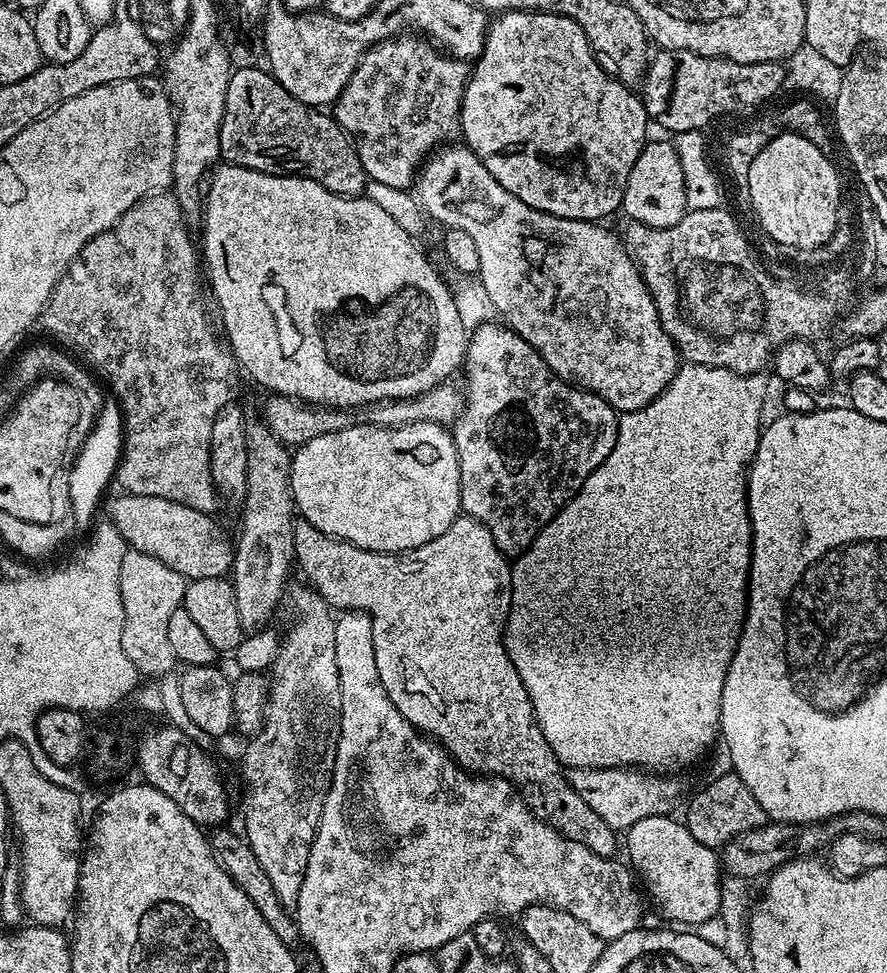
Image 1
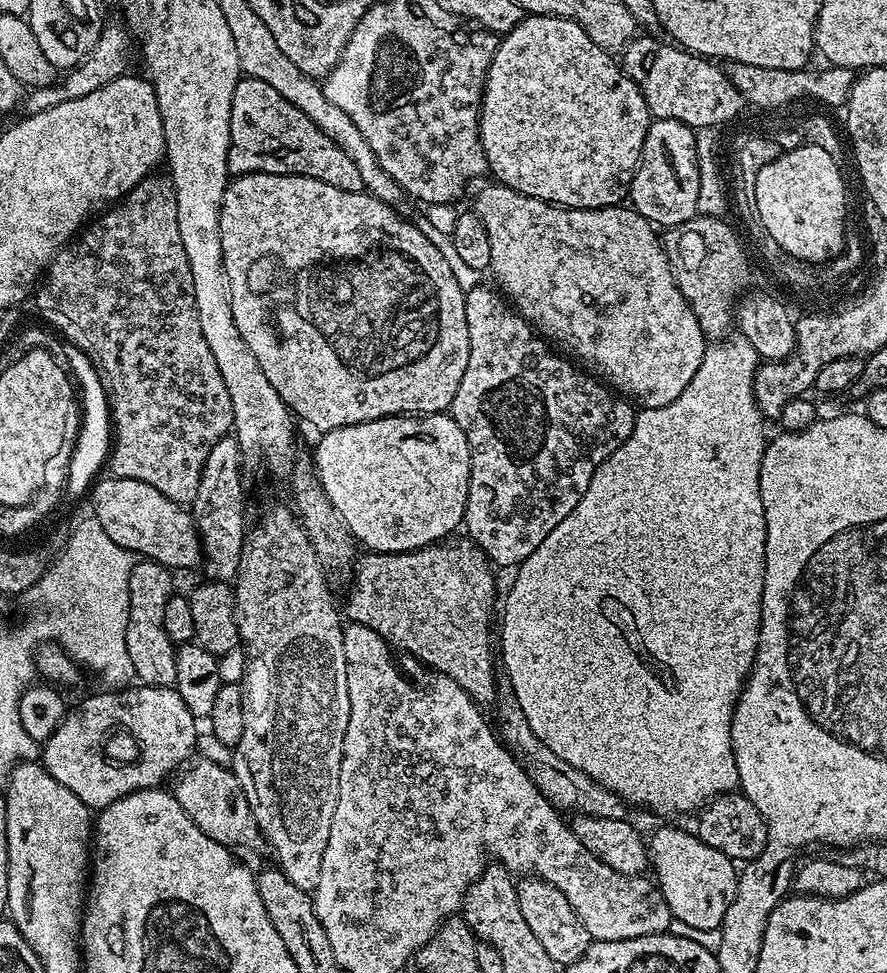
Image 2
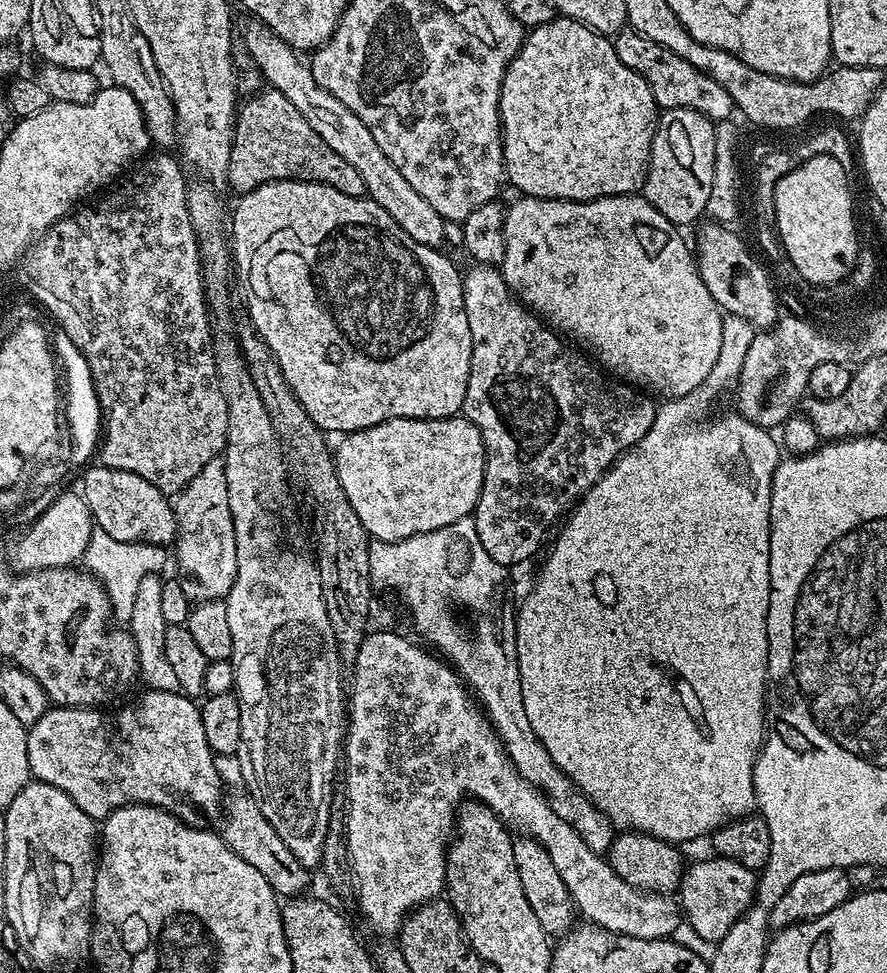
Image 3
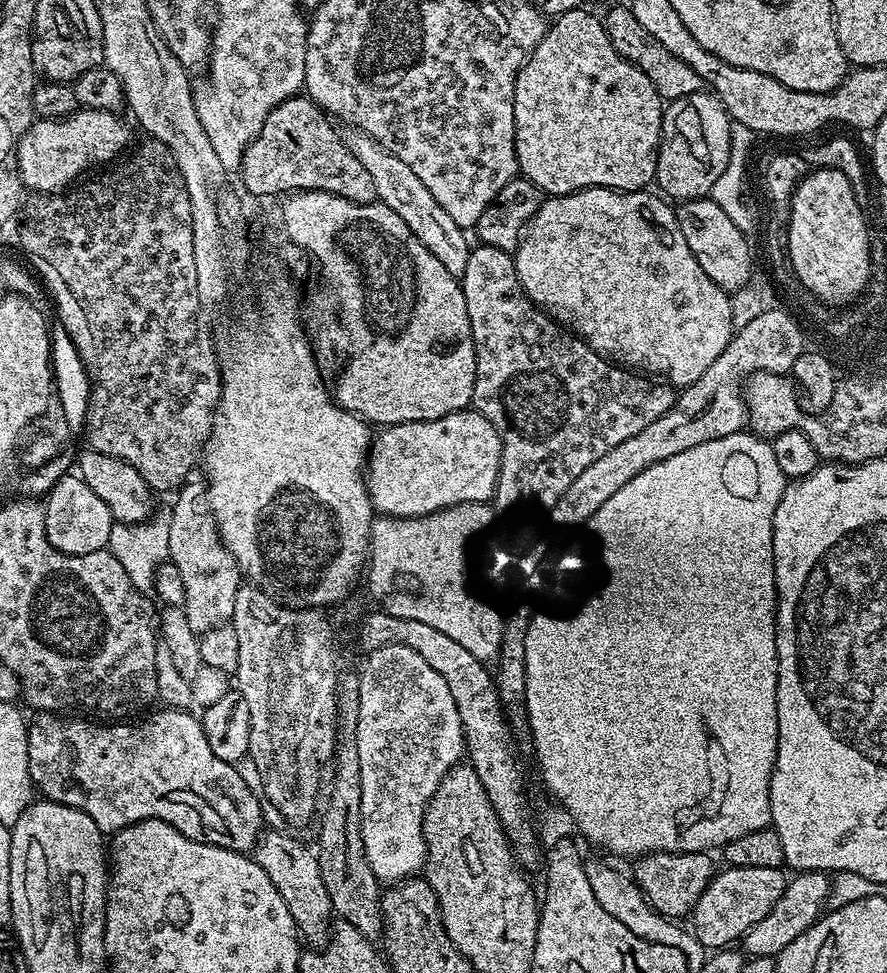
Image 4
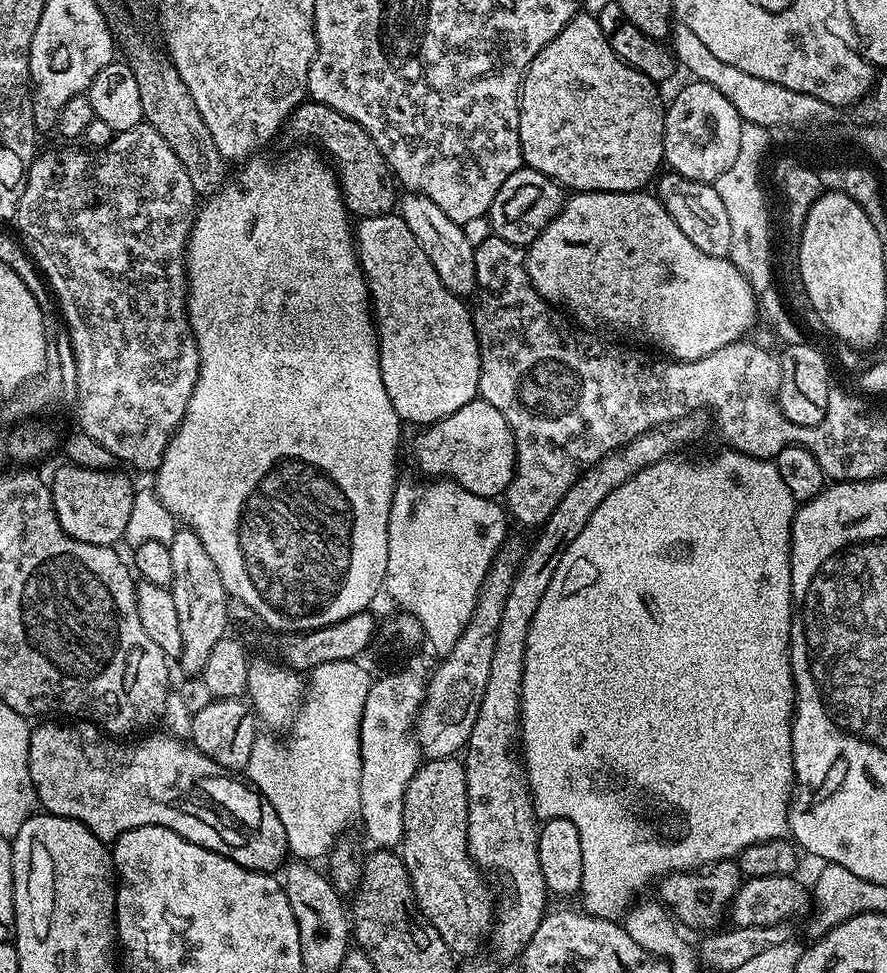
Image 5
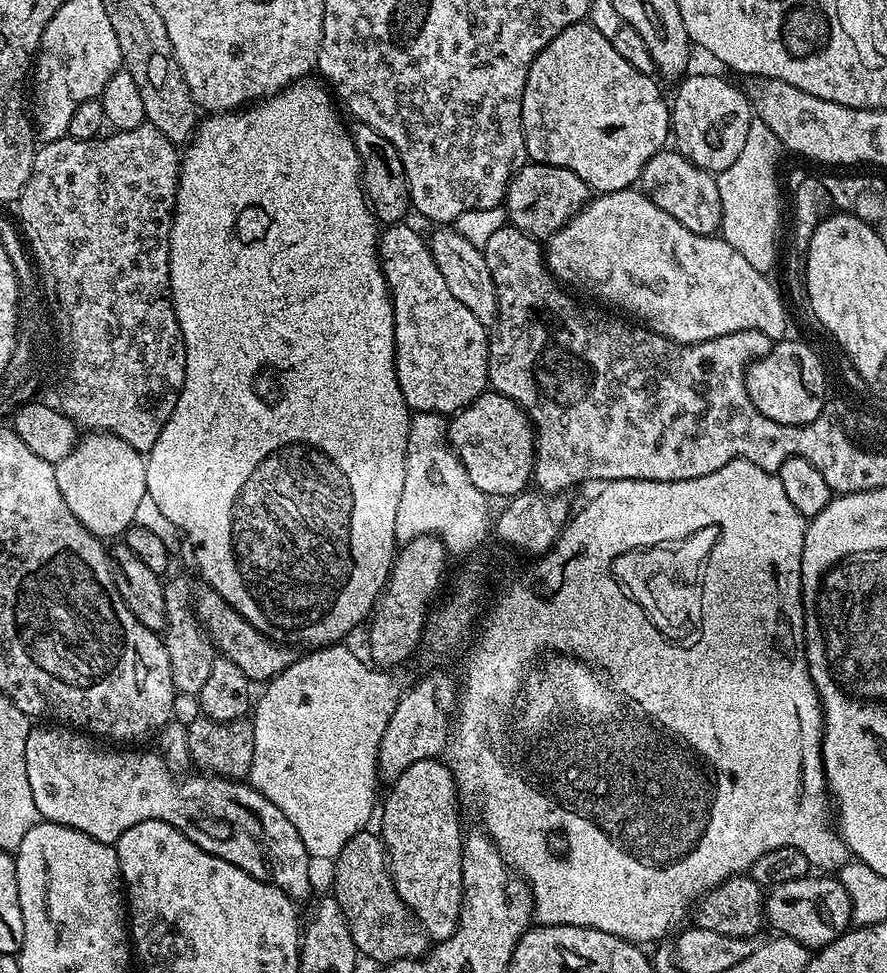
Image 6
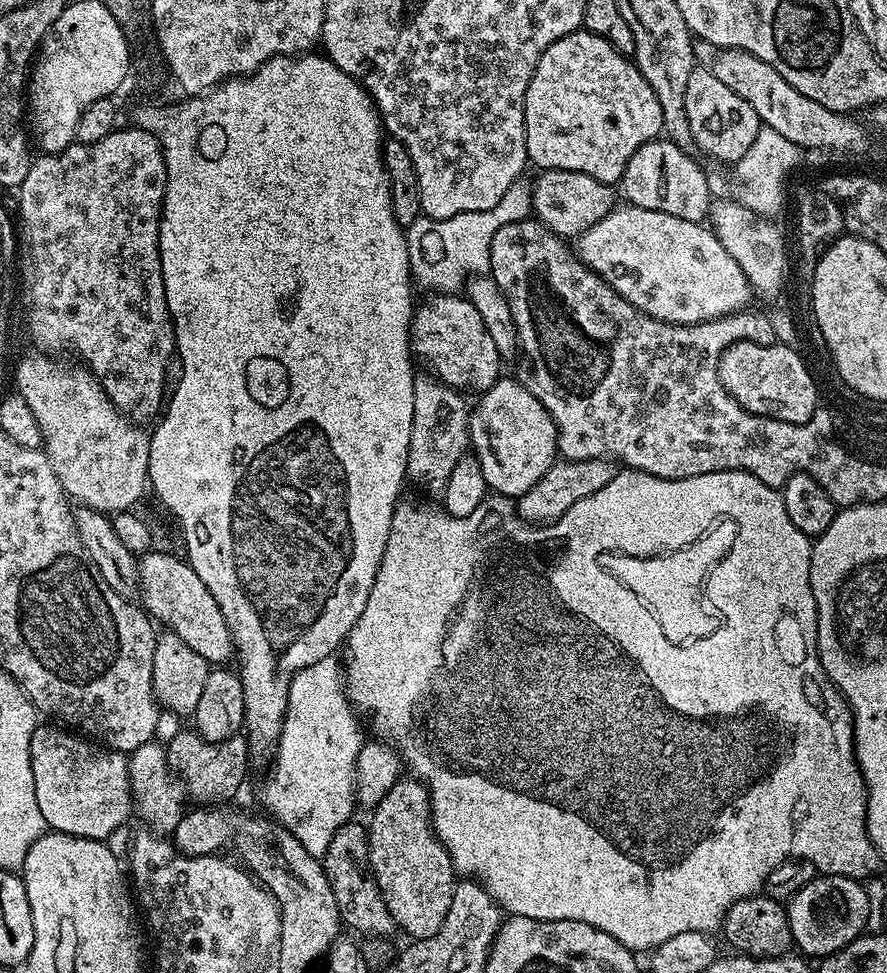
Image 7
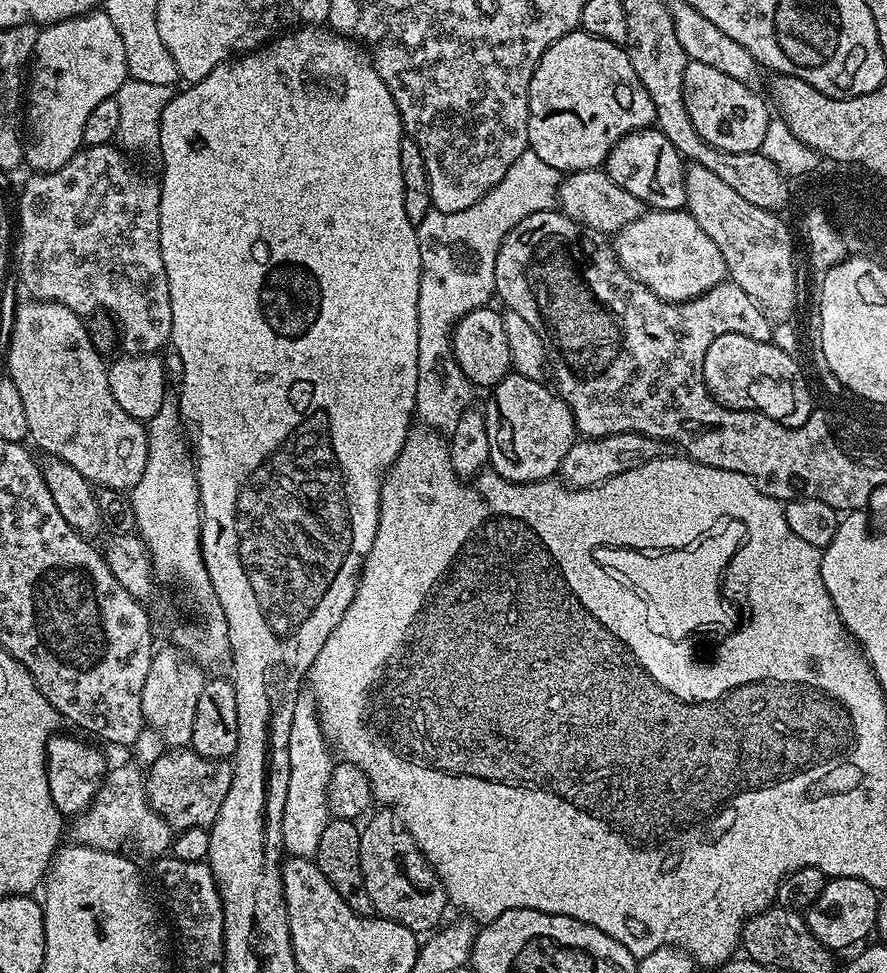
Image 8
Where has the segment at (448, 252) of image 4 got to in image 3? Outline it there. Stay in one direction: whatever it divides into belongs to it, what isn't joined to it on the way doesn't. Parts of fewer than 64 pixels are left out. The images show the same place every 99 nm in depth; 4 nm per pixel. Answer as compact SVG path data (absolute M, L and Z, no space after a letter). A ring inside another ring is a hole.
M252 18L249 21L244 28L244 48L252 55L257 70L264 75L264 80L268 83L265 85L281 92L290 102L290 106L294 106L294 110L302 114L316 137L326 142L326 146L330 146L334 154L346 158L346 162L350 162L350 166L354 166L358 174L362 174L365 193L375 200L378 206L382 206L382 210L389 212L394 222L398 222L398 226L402 226L402 230L406 230L406 234L410 234L414 242L440 248L443 245L446 222L438 214L438 210L434 210L434 206L430 206L430 202L426 202L426 198L422 198L422 194L418 194L418 190L414 190L414 186L410 186L410 182L402 178L398 166L394 166L394 162L390 162L390 158L382 154L378 142L374 142L374 134L366 130L366 122L362 122L362 118L358 118L354 110L346 110L346 106L342 106L342 102L338 102L334 94L314 82L311 67L305 61L304 64L300 61L303 59L288 43L275 36L259 20Z

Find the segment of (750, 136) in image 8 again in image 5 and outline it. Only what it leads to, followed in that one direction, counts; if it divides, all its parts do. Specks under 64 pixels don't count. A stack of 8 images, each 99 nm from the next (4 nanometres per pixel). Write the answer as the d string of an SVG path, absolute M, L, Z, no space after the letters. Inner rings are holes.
M693 79L667 105L664 114L664 164L682 178L714 182L738 158L742 121L738 110L719 90Z

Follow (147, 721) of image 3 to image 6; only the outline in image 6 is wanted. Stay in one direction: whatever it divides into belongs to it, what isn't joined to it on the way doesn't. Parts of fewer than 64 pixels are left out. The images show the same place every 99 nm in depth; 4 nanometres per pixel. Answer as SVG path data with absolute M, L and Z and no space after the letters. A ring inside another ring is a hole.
M68 726L44 727L48 728L33 727L26 738L26 778L30 778L34 806L47 823L70 826L98 842L115 845L118 837L130 830L130 826L147 820L161 820L186 834L186 838L202 850L237 864L254 878L267 880L293 901L301 902L307 898L312 888L312 876L308 873L310 857L302 846L302 838L298 838L298 830L294 830L290 818L286 818L286 814L282 814L282 810L278 810L278 806L274 806L274 802L251 783L215 774L188 774L174 778L159 751L119 752L116 749L119 747L105 746L83 731Z

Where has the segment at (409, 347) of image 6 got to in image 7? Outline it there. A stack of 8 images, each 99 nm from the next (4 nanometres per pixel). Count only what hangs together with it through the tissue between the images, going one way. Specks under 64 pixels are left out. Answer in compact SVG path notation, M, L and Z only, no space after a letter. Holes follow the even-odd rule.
M432 294L427 298L429 300L421 308L419 305L412 317L410 347L413 353L433 368L435 379L464 394L484 393L501 379L502 357L490 334L486 334L486 325L478 310L460 294Z

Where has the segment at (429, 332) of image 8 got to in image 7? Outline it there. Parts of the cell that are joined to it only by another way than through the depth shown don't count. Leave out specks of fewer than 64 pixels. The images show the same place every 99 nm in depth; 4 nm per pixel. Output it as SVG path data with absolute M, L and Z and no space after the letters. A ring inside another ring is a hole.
M517 182L502 194L502 202L490 210L454 214L454 218L435 220L421 214L417 220L407 225L408 261L412 267L412 279L432 294L456 294L465 287L469 274L484 274L490 269L490 242L494 234L510 222L527 220L533 215L532 185ZM421 375L414 390L414 422L410 426L407 479L428 492L439 493L454 466L466 456L469 449L470 404L464 401L467 399L457 389L428 376Z

